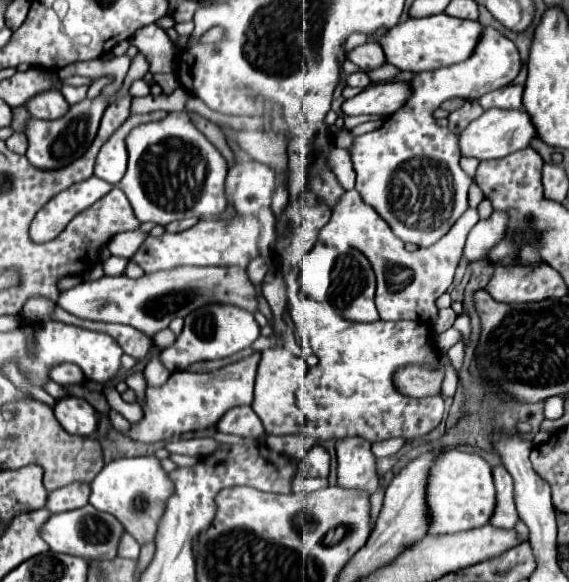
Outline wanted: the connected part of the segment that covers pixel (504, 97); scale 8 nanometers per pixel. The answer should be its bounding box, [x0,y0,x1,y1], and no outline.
[479,85,523,109]

